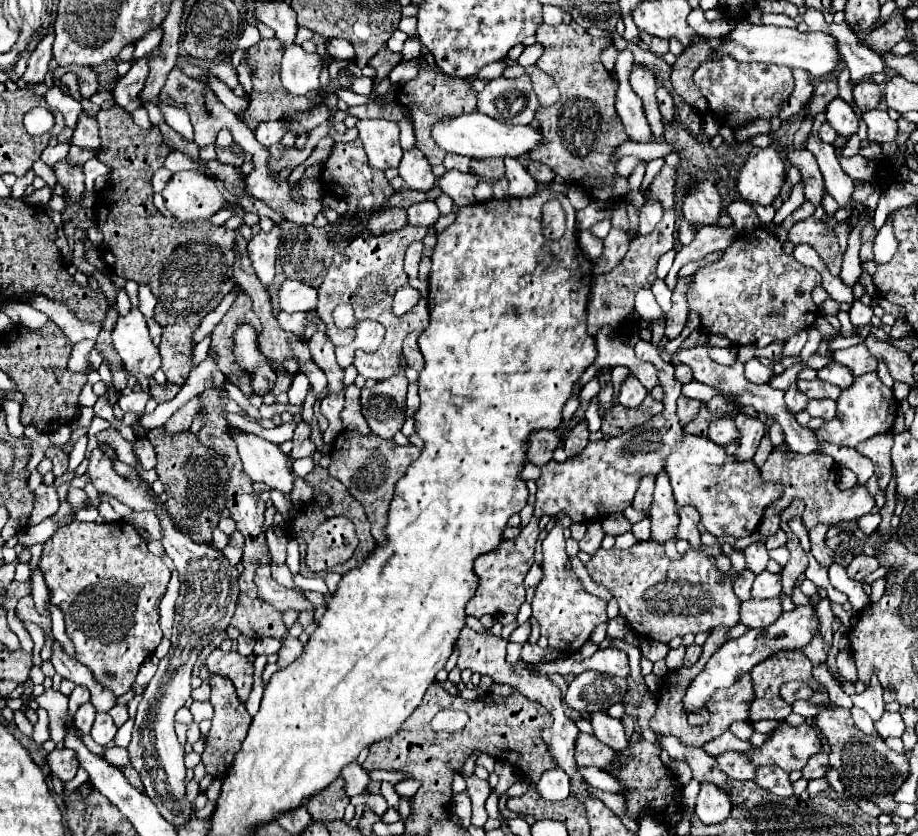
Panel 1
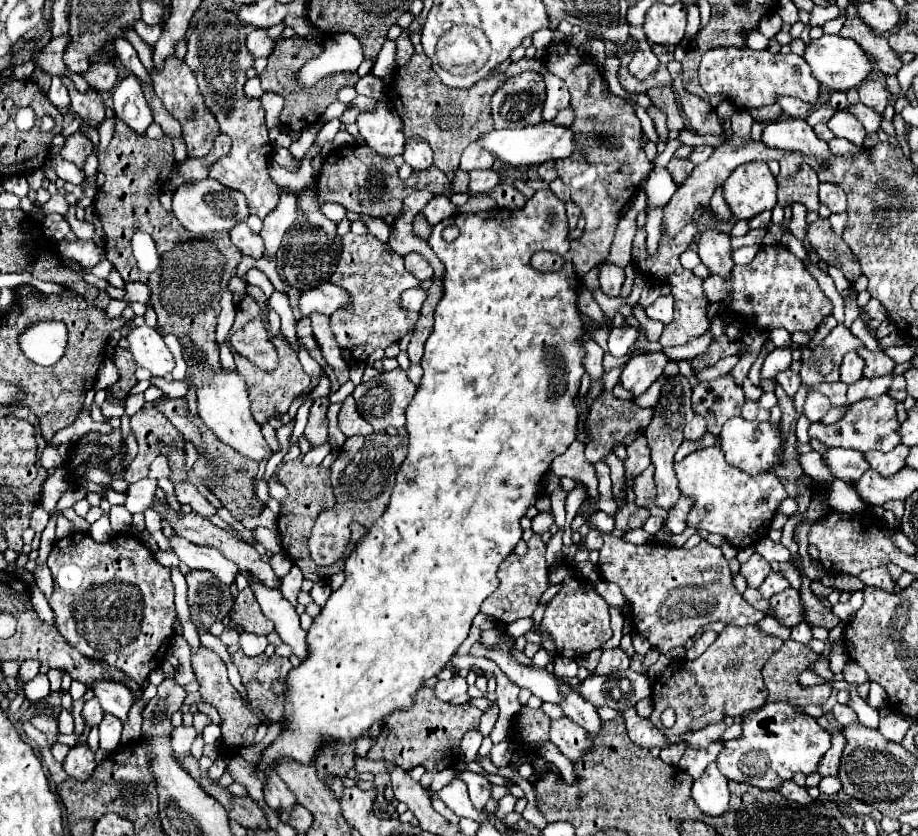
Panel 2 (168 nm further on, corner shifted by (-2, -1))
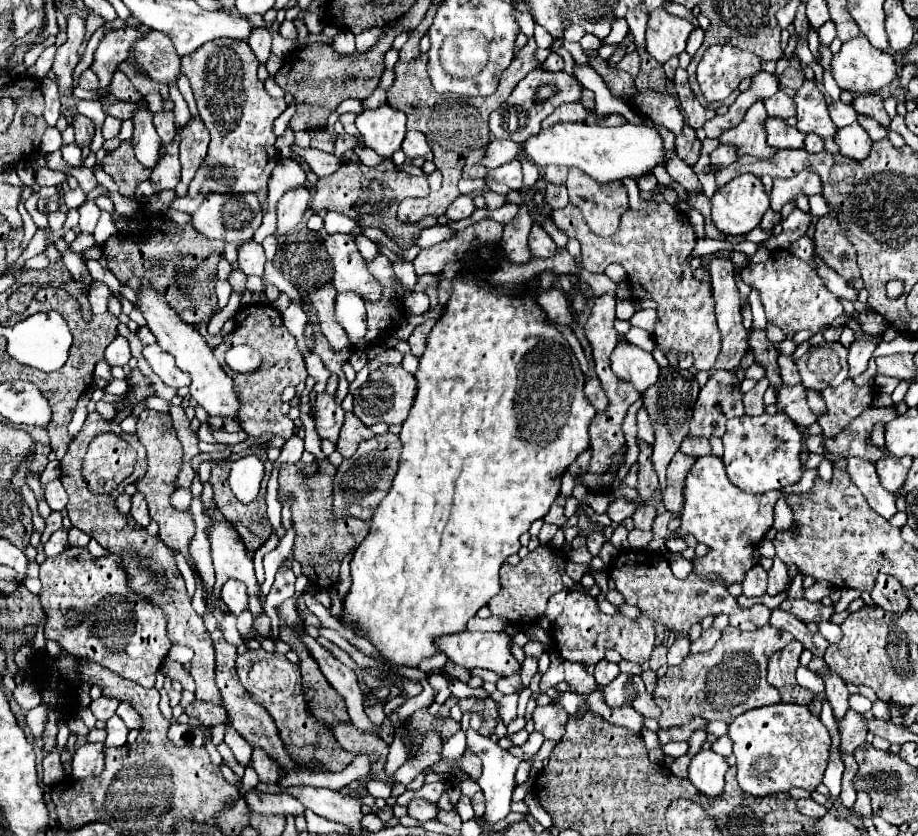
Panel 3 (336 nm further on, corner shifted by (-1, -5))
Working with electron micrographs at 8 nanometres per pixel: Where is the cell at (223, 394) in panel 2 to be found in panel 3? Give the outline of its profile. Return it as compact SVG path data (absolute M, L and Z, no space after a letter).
M146 281L142 283L142 293L138 293L138 299L140 299L138 311L144 313L146 325L148 325L148 329L156 335L158 345L176 359L176 365L178 365L182 371L186 371L186 373L190 375L190 379L192 379L192 383L190 383L190 397L192 397L200 407L204 407L204 411L206 411L210 417L216 415L216 417L222 417L224 421L226 421L226 419L238 421L240 397L238 397L236 385L234 385L232 377L228 377L226 371L222 369L222 365L216 361L212 347L210 347L210 345L206 343L206 339L198 333L198 329L192 327L192 325L188 325L188 323L184 323L184 321L166 305L166 301L162 299L162 295L154 293Z

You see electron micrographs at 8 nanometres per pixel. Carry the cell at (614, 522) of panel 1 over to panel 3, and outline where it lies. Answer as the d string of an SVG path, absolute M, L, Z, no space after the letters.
M638 505L636 513L632 515L632 521L634 521L636 529L650 531L650 527L654 523L654 517L656 517L656 509L652 505Z

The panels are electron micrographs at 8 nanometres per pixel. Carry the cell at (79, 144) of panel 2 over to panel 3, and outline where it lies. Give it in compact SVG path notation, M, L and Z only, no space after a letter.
M76 115L74 121L72 121L72 127L76 131L76 145L78 147L84 147L84 145L88 145L92 141L92 137L94 137L94 123L88 117Z

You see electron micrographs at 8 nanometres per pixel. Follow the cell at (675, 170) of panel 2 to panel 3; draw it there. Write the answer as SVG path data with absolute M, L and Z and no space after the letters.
M684 125L684 131L676 137L676 153L686 161L692 163L700 157L700 141L696 139L696 133L690 125Z

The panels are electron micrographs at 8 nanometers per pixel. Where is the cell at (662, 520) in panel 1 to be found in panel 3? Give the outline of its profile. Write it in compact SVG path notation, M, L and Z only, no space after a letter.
M666 367L660 369L660 377L658 383L650 389L644 391L642 399L644 399L644 407L650 415L652 427L654 427L654 453L652 453L652 463L656 469L656 475L660 479L660 491L666 489L666 467L672 461L674 453L680 449L682 439L688 433L688 423L690 423L690 415L692 415L692 407L694 407L694 399L698 397L698 383L694 379L694 375L688 369L680 369L680 367Z

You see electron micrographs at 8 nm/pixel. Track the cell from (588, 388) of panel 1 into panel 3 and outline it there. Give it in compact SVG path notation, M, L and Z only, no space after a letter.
M642 309L642 311L636 311L630 319L630 325L632 327L640 327L648 333L654 333L654 327L656 327L656 321L658 321L658 311L656 309Z

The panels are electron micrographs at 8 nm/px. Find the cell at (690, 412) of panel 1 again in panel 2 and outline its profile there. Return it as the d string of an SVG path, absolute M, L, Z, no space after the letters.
M695 415L693 421L685 425L683 433L685 433L685 439L699 439L701 435L707 433L707 431L705 431L705 419L703 419L701 415Z

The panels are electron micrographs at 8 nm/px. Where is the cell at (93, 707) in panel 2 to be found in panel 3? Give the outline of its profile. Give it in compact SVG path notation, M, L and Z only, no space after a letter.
M100 697L100 699L96 699L96 701L92 701L92 703L90 703L90 711L94 713L94 717L96 717L96 719L100 719L100 721L108 721L108 719L116 713L118 703L120 703L120 701Z

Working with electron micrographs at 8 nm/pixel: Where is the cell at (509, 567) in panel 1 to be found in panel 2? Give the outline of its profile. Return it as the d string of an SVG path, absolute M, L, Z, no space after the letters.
M533 535L527 543L529 547L529 553L519 557L515 553L511 553L501 565L499 565L499 579L501 579L501 585L499 589L487 597L481 605L481 613L485 615L491 615L495 617L497 621L501 623L513 623L521 617L531 617L533 611L537 609L539 605L539 599L541 595L547 591L549 587L549 567L547 567L547 561L545 561L545 543L541 541L541 535Z

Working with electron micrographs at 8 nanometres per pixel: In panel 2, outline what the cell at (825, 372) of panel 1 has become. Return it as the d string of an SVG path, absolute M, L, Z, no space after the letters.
M851 351L845 355L841 363L841 381L851 385L863 377L863 359L857 355L857 351Z

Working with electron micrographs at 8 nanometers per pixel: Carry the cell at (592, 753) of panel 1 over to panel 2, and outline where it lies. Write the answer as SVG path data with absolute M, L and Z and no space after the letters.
M559 717L551 721L549 739L561 749L561 753L569 761L581 759L581 755L591 747L591 741L587 739L587 731L583 731L583 727L579 727L575 721L567 717Z

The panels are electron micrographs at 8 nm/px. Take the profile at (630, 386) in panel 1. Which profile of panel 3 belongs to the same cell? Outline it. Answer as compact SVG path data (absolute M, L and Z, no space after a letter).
M618 345L610 361L616 377L632 383L638 393L642 393L658 381L660 367L652 353L646 353L636 345Z

